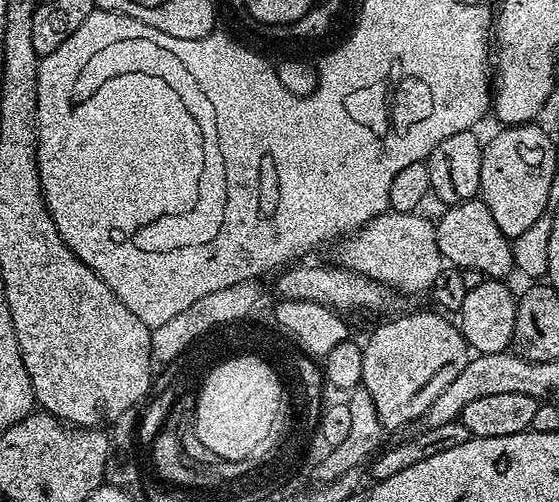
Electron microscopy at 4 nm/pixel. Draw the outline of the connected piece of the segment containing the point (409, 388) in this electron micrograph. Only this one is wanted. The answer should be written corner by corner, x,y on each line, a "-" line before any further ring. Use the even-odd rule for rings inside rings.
421,310
418,312
418,314
405,314
402,316
402,318
393,318
390,317
388,320
390,322
385,322
382,324
382,326
377,326
373,330
373,335
370,336
369,339
366,340
366,342
363,342
363,376
361,377
361,385
365,387
365,390
367,392
371,392
371,400
375,400
375,412
379,412
379,420
381,421
382,425
385,426
386,431
389,432
396,432
401,429
403,426
407,426
413,423
416,423
417,419
421,418
423,416
423,412
427,412
427,408
431,408
431,403
435,400
435,396
439,396
439,392
443,392
443,388
447,388
447,384
451,384
451,380
455,380
455,376
459,376
459,372
463,372
463,368
468,364
470,357
471,357
471,351
469,349
468,344
465,343
465,338
463,335
461,335
460,329
456,325
453,326
451,323
448,322
450,320
444,313
441,312
434,312
435,314
432,314
429,310

